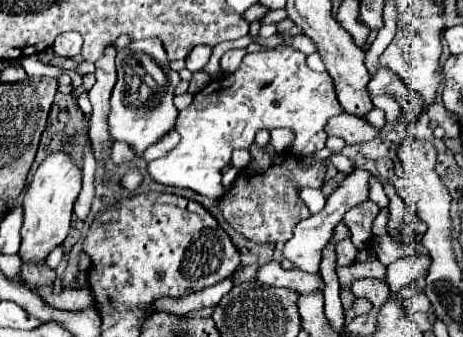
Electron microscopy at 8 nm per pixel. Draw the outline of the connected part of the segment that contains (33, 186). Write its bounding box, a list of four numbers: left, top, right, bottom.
[20,151,82,261]

